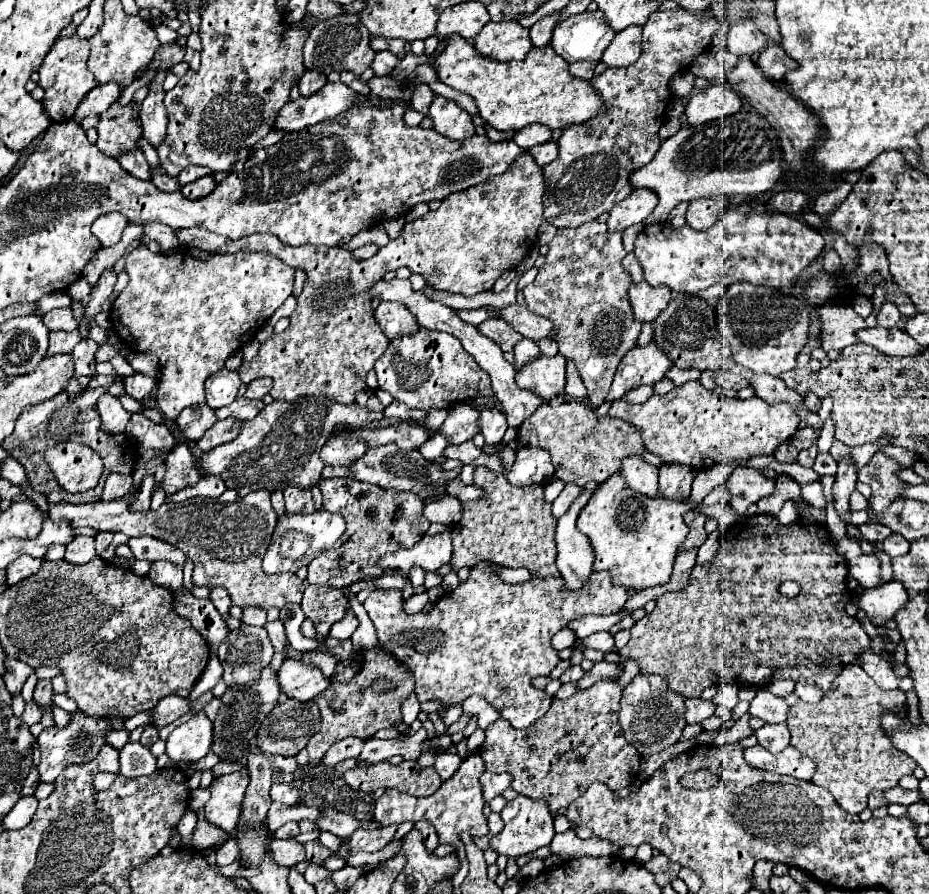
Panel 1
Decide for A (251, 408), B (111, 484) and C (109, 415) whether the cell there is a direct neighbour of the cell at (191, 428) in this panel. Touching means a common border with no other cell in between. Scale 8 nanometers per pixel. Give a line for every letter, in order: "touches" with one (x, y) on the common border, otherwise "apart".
A: touches (215, 414)
B: apart
C: apart

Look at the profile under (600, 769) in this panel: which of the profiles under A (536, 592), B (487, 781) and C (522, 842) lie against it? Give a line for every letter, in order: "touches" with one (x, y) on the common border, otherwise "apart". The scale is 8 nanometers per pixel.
A: touches (531, 723)
B: touches (501, 772)
C: touches (539, 800)

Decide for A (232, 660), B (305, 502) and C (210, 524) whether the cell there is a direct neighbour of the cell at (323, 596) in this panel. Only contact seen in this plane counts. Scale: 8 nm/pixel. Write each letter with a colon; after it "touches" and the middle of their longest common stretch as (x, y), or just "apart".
A: apart
B: apart
C: touches (303, 593)

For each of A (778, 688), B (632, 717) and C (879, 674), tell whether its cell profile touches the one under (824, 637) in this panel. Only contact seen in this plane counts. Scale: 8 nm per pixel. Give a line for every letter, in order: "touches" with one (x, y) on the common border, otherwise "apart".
A: touches (782, 679)
B: touches (666, 682)
C: touches (861, 653)

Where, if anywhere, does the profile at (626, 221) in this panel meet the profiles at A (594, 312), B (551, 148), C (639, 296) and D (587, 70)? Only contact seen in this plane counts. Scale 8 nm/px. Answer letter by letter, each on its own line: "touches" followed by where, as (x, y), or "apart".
A: touches (612, 231)
B: apart
C: apart
D: apart

